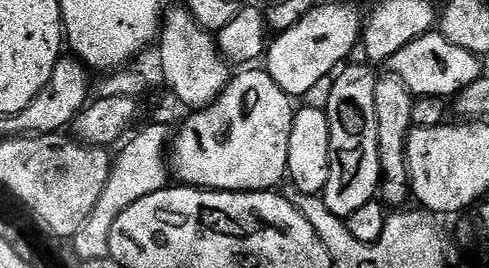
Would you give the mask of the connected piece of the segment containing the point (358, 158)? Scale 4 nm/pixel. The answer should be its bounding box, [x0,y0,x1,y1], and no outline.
[322,64,380,219]

